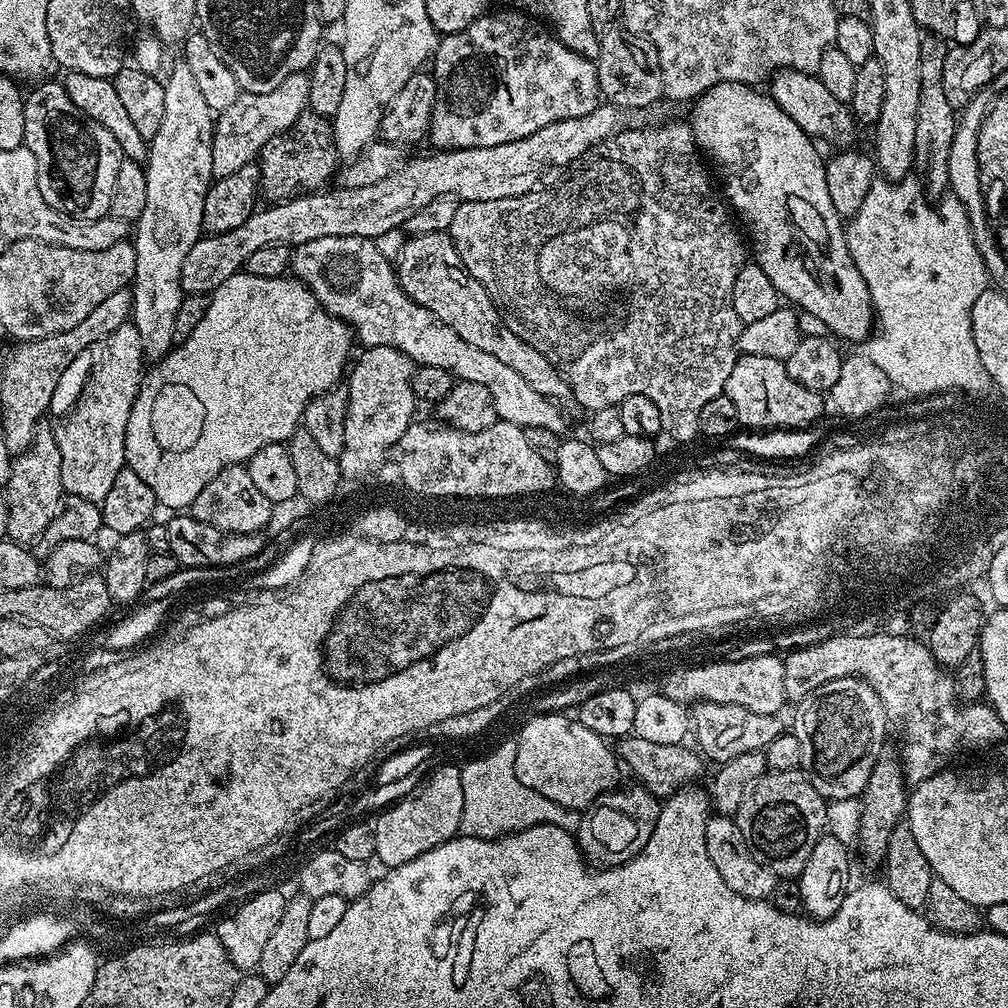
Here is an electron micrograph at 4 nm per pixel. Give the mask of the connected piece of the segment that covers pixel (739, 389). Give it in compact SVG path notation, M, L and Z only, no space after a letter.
M741 355L726 378L724 395L734 402L741 425L748 430L803 429L815 425L824 408L826 412L825 397L794 382L778 358Z

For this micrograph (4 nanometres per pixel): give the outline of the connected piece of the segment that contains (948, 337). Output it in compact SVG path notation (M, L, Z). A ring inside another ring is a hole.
M909 174L903 180L876 178L873 179L862 206L858 206L856 215L847 221L844 233L845 249L850 254L852 263L856 265L858 274L862 274L862 278L868 284L870 298L872 299L876 333L869 335L868 339L863 341L863 355L868 356L870 362L874 362L874 366L879 366L886 374L886 378L890 378L893 389L900 391L901 388L902 391L909 392L910 395L908 396L912 398L925 398L934 396L937 393L947 393L949 390L953 390L952 388L957 393L962 391L982 391L987 389L990 384L986 370L978 358L978 346L974 346L974 334L970 322L970 314L974 302L978 302L978 294L989 291L990 288L990 284L988 284L990 283L990 277L986 270L986 262L982 258L982 254L978 254L978 246L974 242L974 234L968 221L968 215L959 198L951 194L939 197L940 212L938 209L932 208L932 204L933 201L924 193L924 188L915 175Z

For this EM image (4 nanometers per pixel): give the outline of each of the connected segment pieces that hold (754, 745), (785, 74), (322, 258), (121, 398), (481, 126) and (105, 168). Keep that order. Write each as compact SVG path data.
M702 700L691 705L690 732L694 740L696 736L695 747L709 761L716 760L717 765L722 765L738 754L763 752L766 746L770 746L770 742L774 742L774 738L780 736L782 731L780 719L779 715L754 714L754 710L746 710L746 706Z
M781 68L771 77L772 89L770 95L772 101L786 113L807 136L817 141L825 140L832 146L848 146L852 140L852 131L858 128L857 121L852 115L852 109L845 101L834 98L826 86L822 86L820 77L810 72L799 72L793 68Z
M331 236L330 238L318 238L314 242L295 245L292 252L290 272L300 283L305 284L314 294L314 298L322 305L331 316L343 320L352 329L355 339L361 340L364 348L374 346L394 346L402 350L410 359L415 360L417 365L433 368L442 366L442 370L449 372L456 380L469 380L478 382L490 390L490 398L494 398L494 410L497 417L519 428L533 430L541 428L544 432L560 432L564 428L564 416L560 413L561 405L548 396L538 394L522 374L510 370L506 362L498 362L494 354L486 354L486 350L478 350L478 346L470 346L446 326L430 310L418 306L402 290L400 280L396 277L396 269L393 261L384 257L384 252L379 248L376 240L368 240L365 236Z
M131 324L118 326L106 338L98 338L90 350L92 365L88 368L88 381L76 400L76 405L55 425L58 454L62 454L62 486L68 496L97 502L106 498L118 472L126 467L124 443L126 422L130 410L140 393L146 357L142 338Z
M492 10L479 16L477 20L470 22L470 26L466 26L462 30L447 33L436 47L434 63L430 68L433 78L436 79L436 97L432 117L428 123L428 136L436 143L437 149L481 148L482 146L502 146L506 142L518 142L518 138L526 138L530 134L534 134L534 130L542 130L542 126L562 122L566 118L582 118L586 114L590 114L602 102L596 65L589 57L579 56L574 50L570 50L543 23L537 22L533 17L519 10L496 11Z
M52 82L37 83L35 87L33 87L36 89L34 89L32 93L27 93L27 95L24 96L23 147L28 148L30 154L34 154L34 162L38 162L38 190L42 190L42 198L46 198L46 202L55 212L62 212L65 216L71 216L78 220L97 220L110 213L110 198L114 194L114 181L118 179L118 166L126 159L124 151L118 146L117 140L114 139L114 134L110 134L110 130L106 130L106 126L98 126L98 122L94 122L94 118L82 114L82 110L78 110L78 106L74 106L74 102L70 102L63 83L48 83Z

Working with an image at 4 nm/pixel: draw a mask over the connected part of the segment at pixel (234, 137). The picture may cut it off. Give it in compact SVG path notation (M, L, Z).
M294 72L280 86L268 94L237 95L236 101L222 110L214 120L212 129L212 174L219 178L242 170L251 163L270 138L285 132L308 108L308 76L304 72Z

